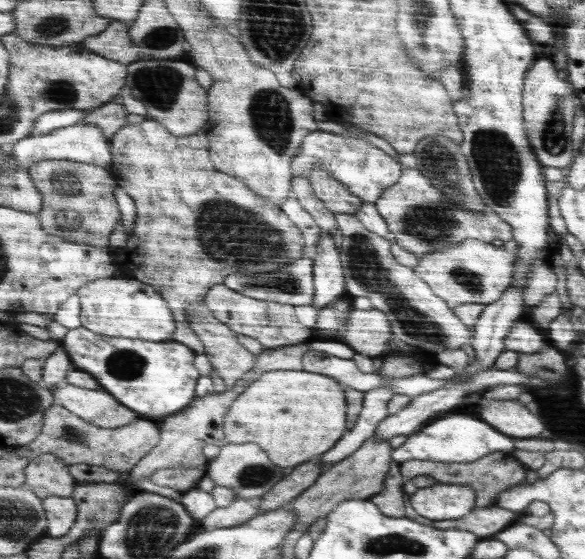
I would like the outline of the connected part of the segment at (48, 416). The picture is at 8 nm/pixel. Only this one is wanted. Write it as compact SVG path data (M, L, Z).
M55 402L51 408L45 410L40 434L24 448L17 447L17 454L31 461L42 454L50 453L57 455L68 466L78 463L104 465L110 470L120 471L125 475L141 458L160 444L160 432L161 428L158 430L150 420L138 420L120 428L94 426L93 423L85 422L84 419Z

